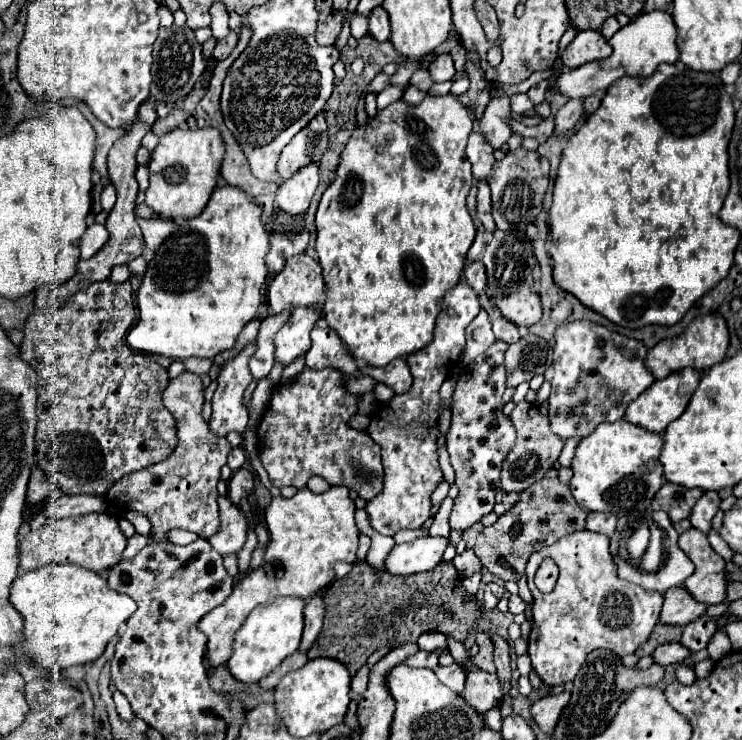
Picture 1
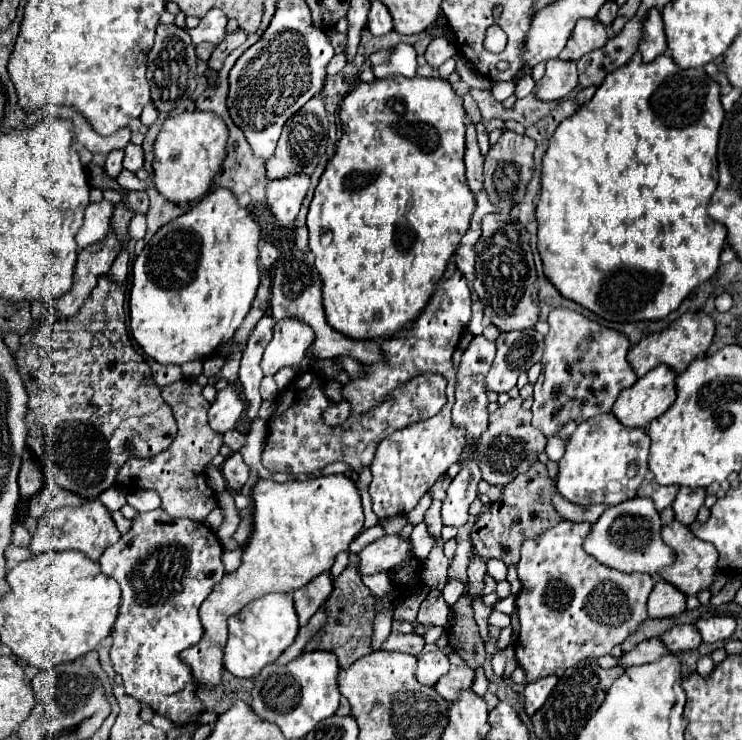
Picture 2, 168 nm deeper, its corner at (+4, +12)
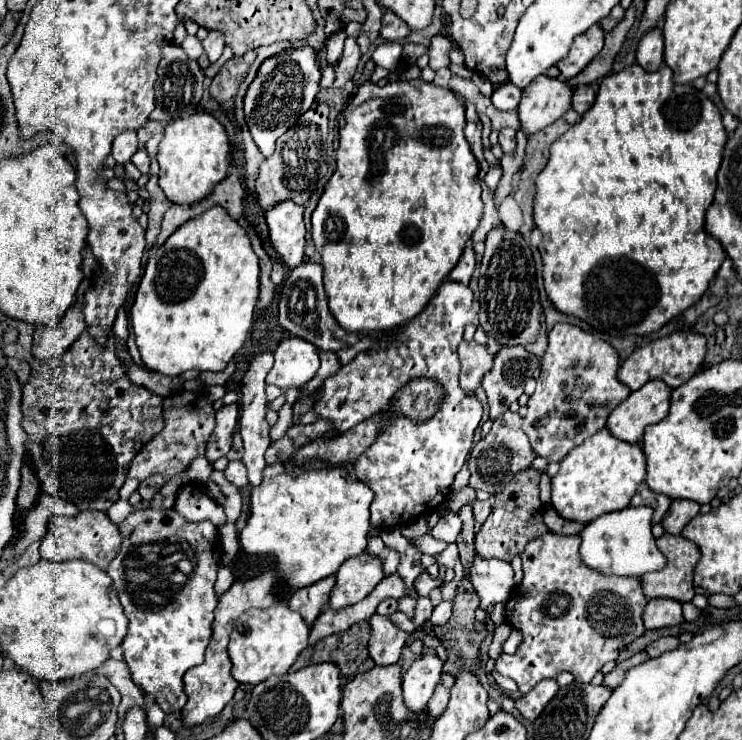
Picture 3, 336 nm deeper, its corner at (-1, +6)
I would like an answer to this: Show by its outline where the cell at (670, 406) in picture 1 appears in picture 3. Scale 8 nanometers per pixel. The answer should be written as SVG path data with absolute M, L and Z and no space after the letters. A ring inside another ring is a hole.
M646 382L640 390L632 392L608 416L606 428L620 440L640 444L644 428L666 418L670 408L672 390L660 382Z

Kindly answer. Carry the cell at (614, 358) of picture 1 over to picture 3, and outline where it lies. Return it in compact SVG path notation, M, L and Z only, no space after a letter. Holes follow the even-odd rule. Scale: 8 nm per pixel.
M556 324L548 334L548 348L542 356L542 372L536 392L528 400L526 436L538 456L560 462L574 446L606 426L610 412L630 394L618 380L620 356L612 344L598 340L572 324Z

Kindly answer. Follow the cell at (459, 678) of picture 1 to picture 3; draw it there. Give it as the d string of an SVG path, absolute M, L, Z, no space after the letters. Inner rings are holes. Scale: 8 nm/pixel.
M422 654L412 666L404 672L402 690L404 702L412 710L422 710L434 694L434 688L440 682L444 662L436 654Z

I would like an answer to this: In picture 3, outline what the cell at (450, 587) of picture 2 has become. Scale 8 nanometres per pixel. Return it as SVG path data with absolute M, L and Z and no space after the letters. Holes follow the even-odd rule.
M444 600L444 602L440 602L440 604L434 608L434 614L432 614L430 622L432 622L432 624L446 624L448 618L450 618L450 614L452 614L452 602Z

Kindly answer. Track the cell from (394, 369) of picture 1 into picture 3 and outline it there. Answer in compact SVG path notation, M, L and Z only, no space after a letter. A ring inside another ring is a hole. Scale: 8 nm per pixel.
M302 262L302 266L296 266L288 272L286 280L282 282L282 296L278 302L278 322L290 334L308 340L326 352L338 352L344 346L354 346L360 340L358 334L346 334L330 314L322 286L322 266L316 262Z

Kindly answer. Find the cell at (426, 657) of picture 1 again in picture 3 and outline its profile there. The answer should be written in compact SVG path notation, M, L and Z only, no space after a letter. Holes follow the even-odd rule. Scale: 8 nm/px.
M374 614L370 618L370 626L372 626L372 636L368 642L370 658L376 664L398 662L402 648L406 646L408 634L398 630L386 616L380 616L380 614Z

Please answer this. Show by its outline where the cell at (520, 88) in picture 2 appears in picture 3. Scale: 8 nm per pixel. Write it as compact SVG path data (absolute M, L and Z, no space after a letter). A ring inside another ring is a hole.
M510 82L500 84L500 86L494 88L492 104L494 104L498 110L516 110L518 104L520 104L520 94L522 94L522 88L512 86Z

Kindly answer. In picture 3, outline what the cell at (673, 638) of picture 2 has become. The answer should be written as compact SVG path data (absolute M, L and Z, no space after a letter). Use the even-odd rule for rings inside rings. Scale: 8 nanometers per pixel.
M664 636L664 638L656 640L656 642L652 642L652 644L646 648L646 652L648 652L650 658L654 658L654 656L660 656L660 654L664 654L664 652L676 650L676 646L680 646L680 640L678 640L676 636Z

